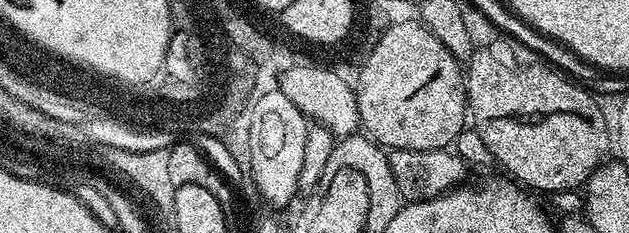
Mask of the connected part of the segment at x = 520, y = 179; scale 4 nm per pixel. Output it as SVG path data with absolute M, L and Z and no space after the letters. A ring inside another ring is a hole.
M500 37L493 44L474 50L467 60L464 76L471 127L477 130L482 145L493 154L494 161L505 170L502 172L530 192L580 188L589 180L589 174L600 167L606 158L605 150L608 147L610 150L611 135L605 132L605 119L596 101L584 91L584 86L566 77L536 51L509 37Z

